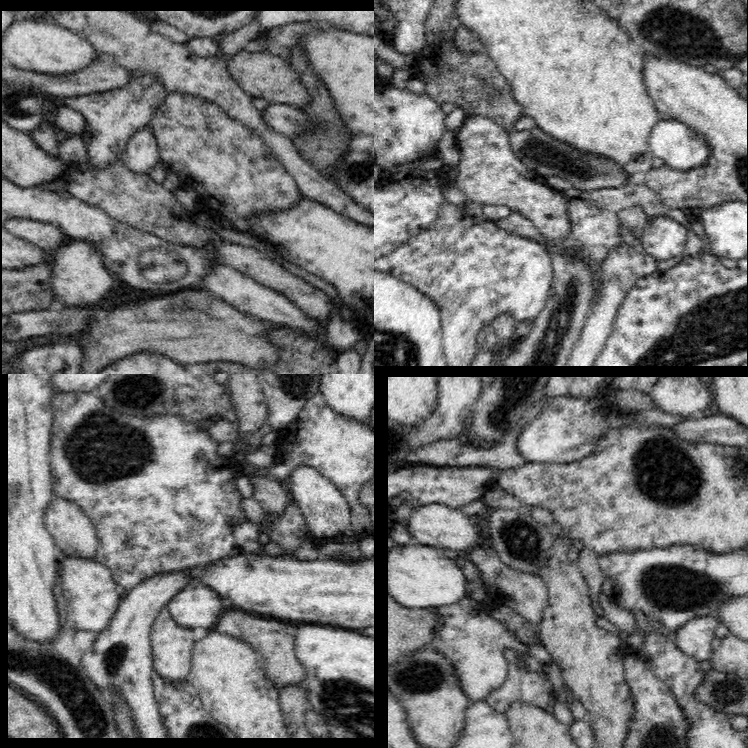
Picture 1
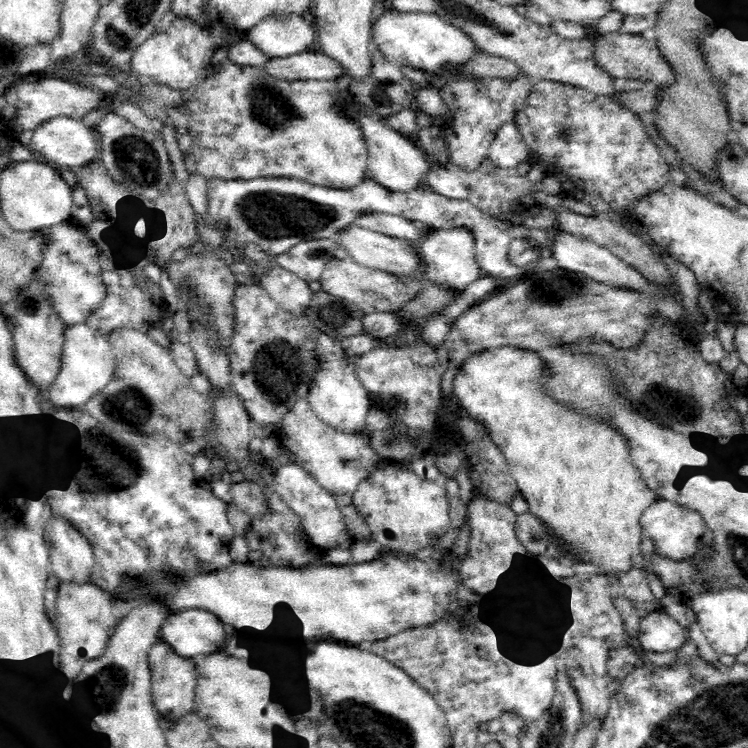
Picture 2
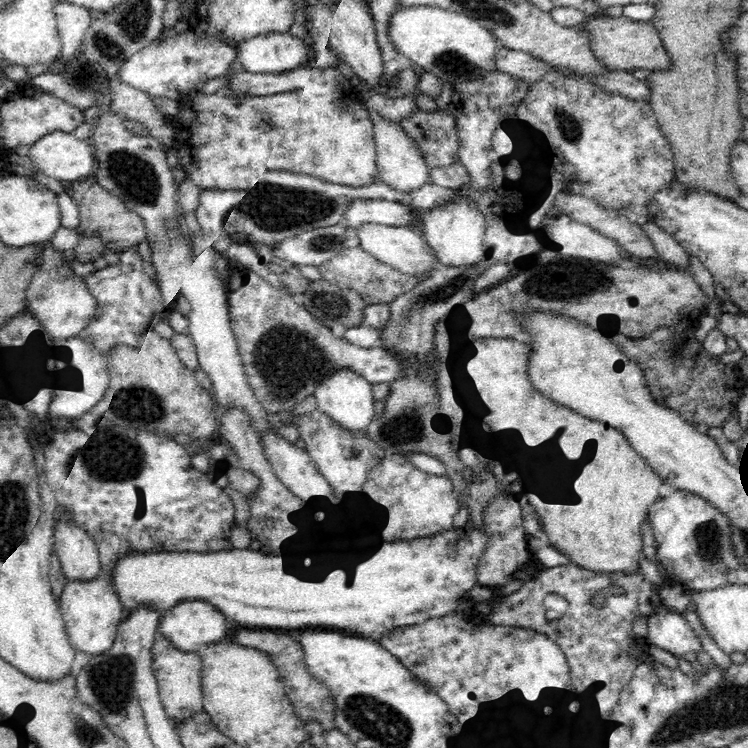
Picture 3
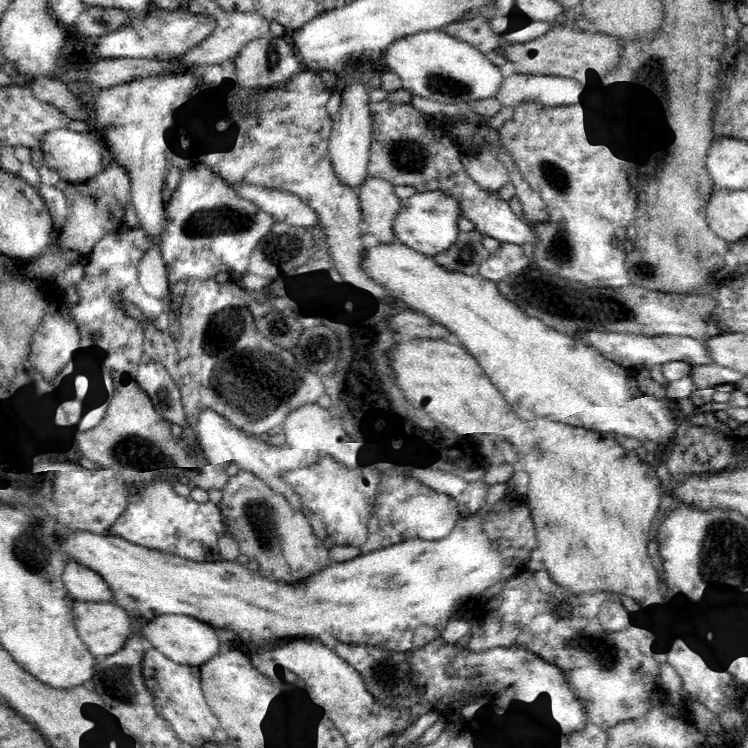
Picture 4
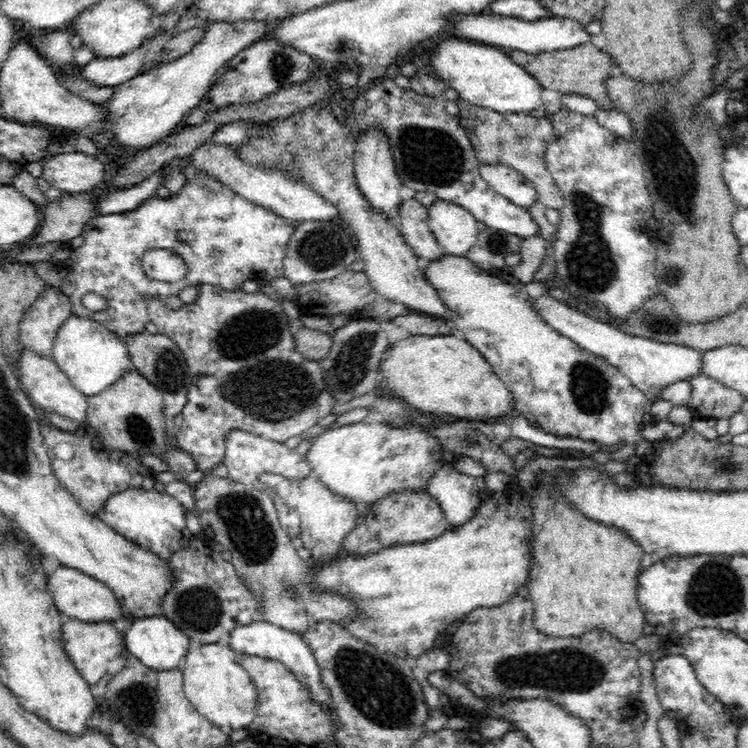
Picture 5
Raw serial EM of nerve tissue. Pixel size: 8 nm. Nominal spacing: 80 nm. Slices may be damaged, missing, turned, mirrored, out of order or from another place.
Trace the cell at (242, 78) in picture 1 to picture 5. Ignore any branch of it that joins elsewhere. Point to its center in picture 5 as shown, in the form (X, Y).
(582, 72)

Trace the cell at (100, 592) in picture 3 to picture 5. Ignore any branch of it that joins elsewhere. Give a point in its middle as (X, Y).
(91, 647)

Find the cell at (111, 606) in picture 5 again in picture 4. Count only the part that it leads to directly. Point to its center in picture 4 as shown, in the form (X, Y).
(87, 586)

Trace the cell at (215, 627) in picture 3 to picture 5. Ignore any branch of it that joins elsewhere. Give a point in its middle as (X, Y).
(158, 643)

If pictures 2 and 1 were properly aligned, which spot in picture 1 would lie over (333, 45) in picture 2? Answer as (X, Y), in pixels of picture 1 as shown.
(729, 410)

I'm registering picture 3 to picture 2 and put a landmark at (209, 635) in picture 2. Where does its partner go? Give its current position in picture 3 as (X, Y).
(215, 624)

